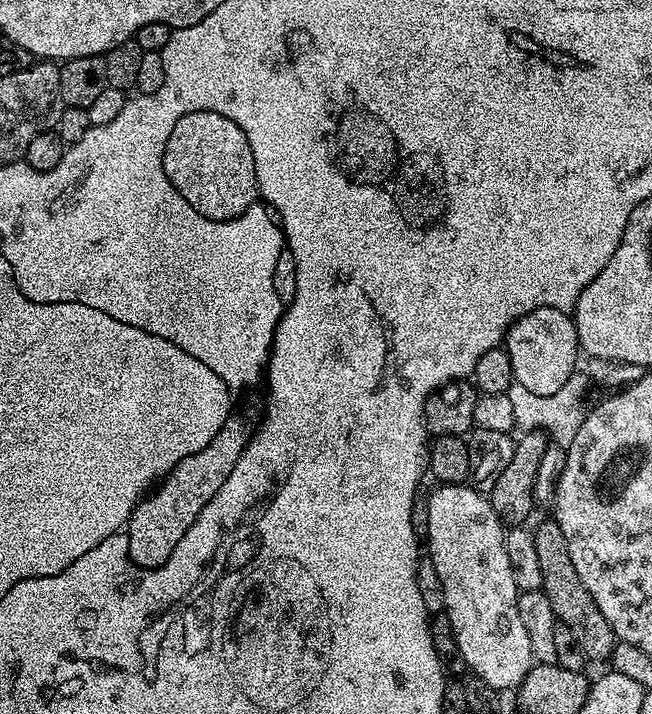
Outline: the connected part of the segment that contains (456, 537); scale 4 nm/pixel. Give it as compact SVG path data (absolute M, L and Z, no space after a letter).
M467 483L436 486L428 500L426 556L433 560L438 578L442 578L444 607L453 626L457 650L464 660L465 669L471 675L482 678L482 682L490 682L490 686L497 690L516 690L534 663L530 637L526 635L526 625L518 614L521 591L514 582L514 570L510 570L510 554L506 554L505 525L501 524L498 514L492 509L491 499L487 495L479 496L475 491L479 492Z

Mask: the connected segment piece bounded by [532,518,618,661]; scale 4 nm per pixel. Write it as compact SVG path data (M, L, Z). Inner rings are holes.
M548 518L534 528L532 537L534 546L538 549L538 562L542 565L542 591L546 594L546 598L550 598L550 606L554 606L557 621L570 626L570 634L578 638L578 646L582 646L584 655L589 661L607 661L618 641L610 622L602 618L598 602L594 602L594 598L590 598L590 590L582 586L582 578L578 578L574 562L570 562L570 550L566 534L562 534L562 526L558 526L554 518Z

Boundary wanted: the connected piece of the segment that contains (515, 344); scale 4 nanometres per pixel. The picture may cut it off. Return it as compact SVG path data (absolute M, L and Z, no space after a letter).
M539 308L515 320L507 330L506 347L513 381L522 383L536 395L556 394L562 390L567 379L577 371L576 359L582 356L576 321L562 308Z

